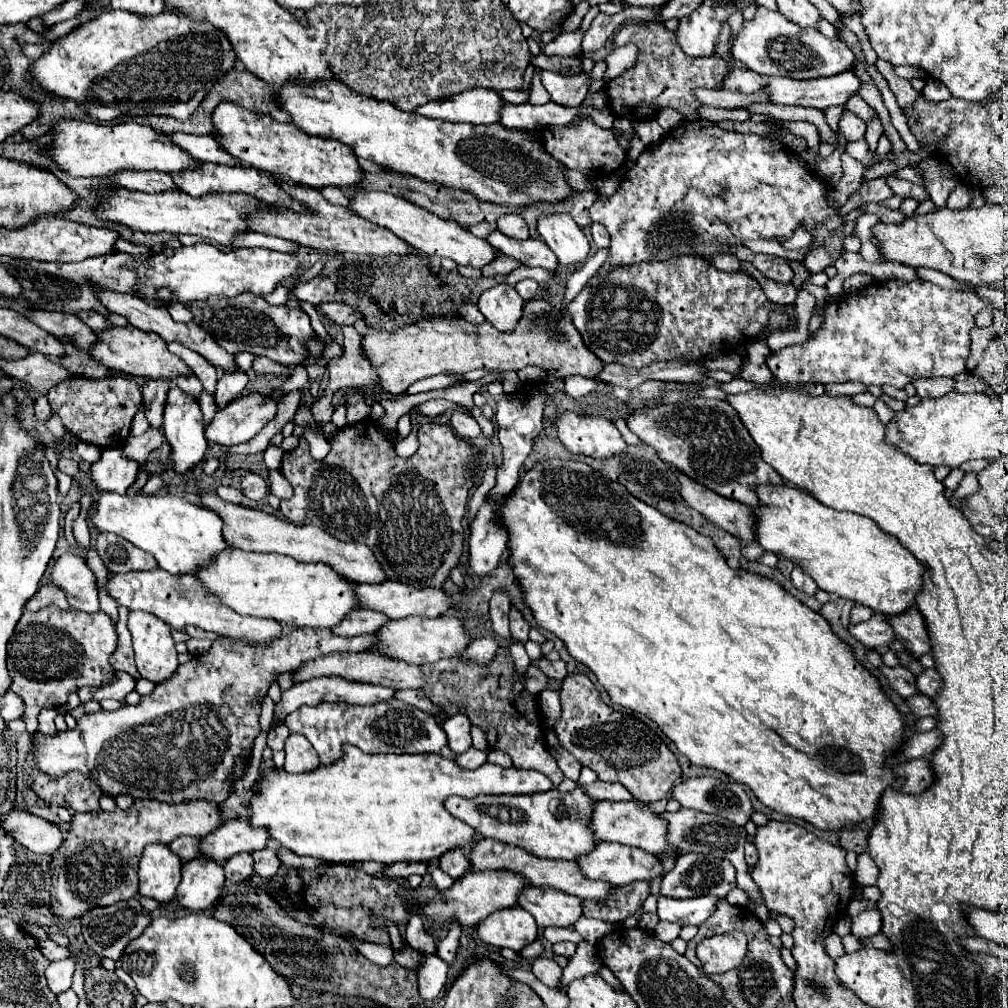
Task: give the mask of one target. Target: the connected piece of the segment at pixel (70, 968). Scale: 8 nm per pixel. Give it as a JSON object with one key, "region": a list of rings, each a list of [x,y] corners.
{"region":[[[60,959],[48,965],[46,969],[46,979],[48,987],[58,995],[62,991],[68,991],[72,985],[72,975],[74,975],[74,961],[72,959]]]}

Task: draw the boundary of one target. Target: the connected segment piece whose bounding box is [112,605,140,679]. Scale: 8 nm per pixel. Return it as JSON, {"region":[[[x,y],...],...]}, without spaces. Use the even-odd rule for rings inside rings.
{"region":[[[118,606],[119,619],[116,625],[116,631],[120,635],[120,649],[116,649],[116,655],[112,657],[112,663],[116,671],[126,671],[134,679],[140,679],[136,663],[134,663],[134,651],[130,645],[130,631],[127,628],[127,621],[130,610],[123,606]]]}

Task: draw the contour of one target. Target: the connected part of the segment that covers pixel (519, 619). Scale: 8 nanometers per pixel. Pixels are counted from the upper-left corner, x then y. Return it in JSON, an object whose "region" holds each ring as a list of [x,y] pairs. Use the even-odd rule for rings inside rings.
{"region":[[[512,607],[512,611],[510,611],[510,633],[512,633],[512,637],[526,643],[528,641],[528,629],[530,629],[530,625],[524,619],[524,615],[516,607]]]}

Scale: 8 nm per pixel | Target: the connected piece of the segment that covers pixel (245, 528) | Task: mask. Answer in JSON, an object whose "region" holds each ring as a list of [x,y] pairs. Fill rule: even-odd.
{"region":[[[202,493],[202,503],[204,507],[216,511],[224,519],[224,535],[226,539],[244,551],[258,551],[258,553],[282,553],[288,557],[294,557],[296,561],[302,563],[330,563],[336,571],[342,575],[348,575],[350,579],[358,583],[384,583],[388,577],[384,575],[384,569],[376,561],[372,549],[364,543],[344,543],[328,533],[324,533],[316,525],[294,525],[278,515],[266,513],[262,509],[252,509],[252,507],[242,507],[234,503],[222,501],[214,493]]]}

